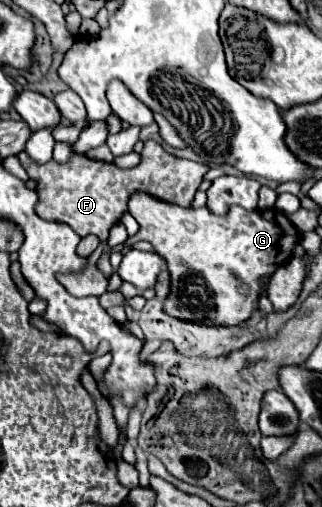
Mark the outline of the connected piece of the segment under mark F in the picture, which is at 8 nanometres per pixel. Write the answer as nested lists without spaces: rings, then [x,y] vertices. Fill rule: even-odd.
[[[154,140],[144,142],[144,148],[140,152],[140,164],[130,170],[120,170],[114,164],[92,160],[88,156],[74,156],[64,164],[56,160],[48,160],[46,164],[36,164],[26,152],[18,154],[18,158],[28,176],[38,184],[36,186],[38,216],[50,222],[68,224],[80,238],[94,234],[102,242],[108,240],[110,228],[120,222],[124,212],[128,212],[128,200],[132,198],[132,194],[146,192],[154,198],[160,198],[162,202],[190,208],[194,194],[202,184],[204,174],[210,170],[206,164],[182,160],[168,154]]]

